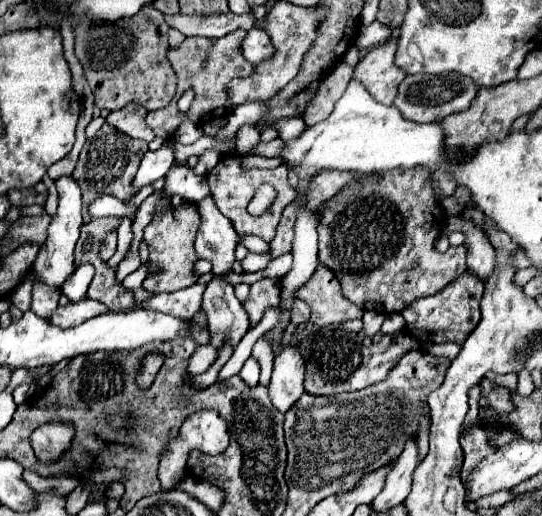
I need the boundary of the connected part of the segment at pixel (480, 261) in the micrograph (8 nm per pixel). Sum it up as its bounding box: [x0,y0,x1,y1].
[444,216,496,282]

